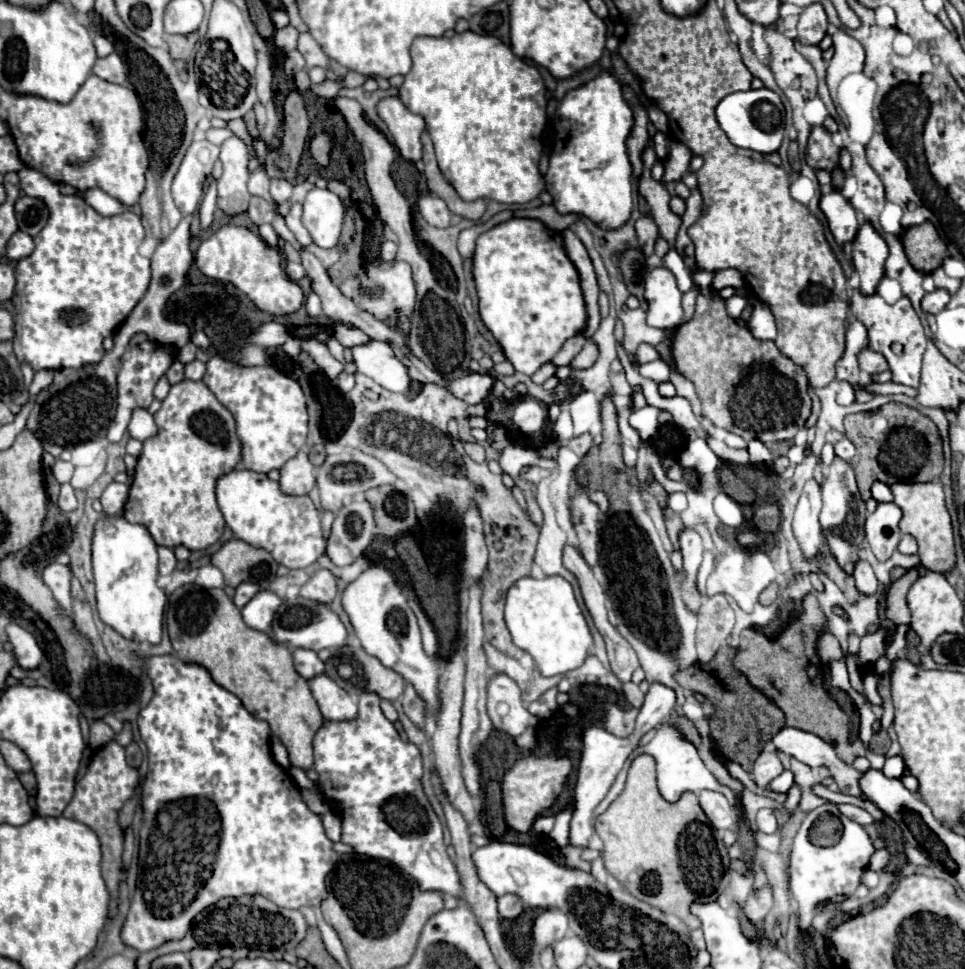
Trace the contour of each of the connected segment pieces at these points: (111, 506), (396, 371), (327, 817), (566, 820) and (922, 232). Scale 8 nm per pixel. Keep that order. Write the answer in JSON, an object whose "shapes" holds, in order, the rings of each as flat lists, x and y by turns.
{"shapes":[[[110,482,102,492,100,502,106,514,120,514,124,510,126,498,128,498,128,486,120,482]],[[370,340,368,344,364,346,356,346,352,348,352,354,354,354,354,364,356,364,356,370,370,376,374,382,378,382,380,386,384,386,386,390,390,392,406,392,410,388,410,382,412,378,408,376,408,368,394,356,392,348,386,344,386,342,380,342,380,340]],[[336,812,322,814,322,822,326,828,326,834,332,842,340,842,340,816]],[[568,806,564,812,556,816,554,830,550,832,550,838,558,848,564,848,568,844,568,834,570,834,570,818,572,818,572,806]],[[924,222,920,226,912,226,902,236,902,244,906,248,908,262,924,274,934,272,942,266,944,258,948,256,946,244,940,240,932,222]]]}

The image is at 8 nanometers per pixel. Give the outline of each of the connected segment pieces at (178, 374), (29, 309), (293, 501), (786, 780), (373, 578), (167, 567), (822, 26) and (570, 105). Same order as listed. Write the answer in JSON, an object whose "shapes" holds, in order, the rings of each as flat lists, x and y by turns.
{"shapes":[[[176,360,176,362,170,366,170,370,166,372,166,378,168,378,170,384,178,384,178,382,182,382,182,380,184,380,184,364]],[[22,168,18,172,18,176,20,176,20,186,22,186,22,190,28,196,36,196,36,198,40,198,40,200,46,202,46,206,50,208,50,220,42,228,42,232,34,238,34,242,36,242,34,252,28,258,22,258,16,264,16,288,14,288,14,296,12,296,12,304,14,304,14,338,12,338,12,342,14,342,16,360,18,360,18,364,32,366,34,372,38,372,38,370,60,370,60,368,84,368,86,364,98,364,104,358,104,354,106,354,106,350,102,346,102,340,106,336,112,336,118,330,118,326,128,318,128,314,138,304,138,300,144,296,144,292,148,290,148,284,150,284,150,260,144,258,138,252,138,248,144,242,144,228,142,228,140,216,136,216,132,212,125,212,124,210,122,214,116,214,116,216,106,218,106,216,100,216,94,208,90,208,78,196,64,196,64,194,60,194,58,192,58,184,54,184,44,174,36,172,32,168]],[[246,468,224,474,216,484,216,494,218,506,234,536,254,548,268,550,278,564,286,568,306,568,326,550,320,512,310,496,288,496,280,490,278,482]],[[784,770,784,772,782,772,780,776,776,776,766,788,772,790,772,792,788,792,788,790,792,788,792,784,794,784,792,772,790,772,790,770]],[[370,566,366,572,362,572,362,576,356,582,346,586,342,604,352,620,354,634,362,642,362,648,368,654,376,656,386,668,398,672,408,684,412,684,418,696,424,700,426,712,436,714,440,708,440,694,438,694,440,660,424,652,416,616,408,606,406,596,398,588,392,572,382,566]],[[160,546,158,548,158,572,160,574,170,574,174,568,176,568,176,556,174,556,174,552,170,550,170,548,164,548,164,546]],[[810,4,802,10,798,20,798,40,802,44,820,44,820,40,826,36,828,20,824,14,824,8,820,4]],[[600,72,594,80,568,90,556,108,552,122,554,146,546,172,546,190,554,198,554,208,560,214,580,214,602,228,620,228,632,214,632,164,628,160,626,138,634,126,630,102,626,102,622,84,612,72]]]}

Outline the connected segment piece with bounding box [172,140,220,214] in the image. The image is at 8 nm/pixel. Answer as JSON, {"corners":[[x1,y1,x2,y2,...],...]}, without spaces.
{"corners":[[196,140,188,148,184,162,174,178,172,196,182,214,194,214,204,196,206,178,212,172,214,162,218,160,220,148,208,140]]}

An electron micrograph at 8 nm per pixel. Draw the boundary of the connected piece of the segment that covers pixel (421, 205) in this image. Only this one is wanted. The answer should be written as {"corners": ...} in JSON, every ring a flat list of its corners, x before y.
{"corners":[[420,196,418,202,416,202,416,206,418,206,420,216,430,226,436,226,436,228,450,226,450,210,444,204,444,200,440,200,438,196]]}

